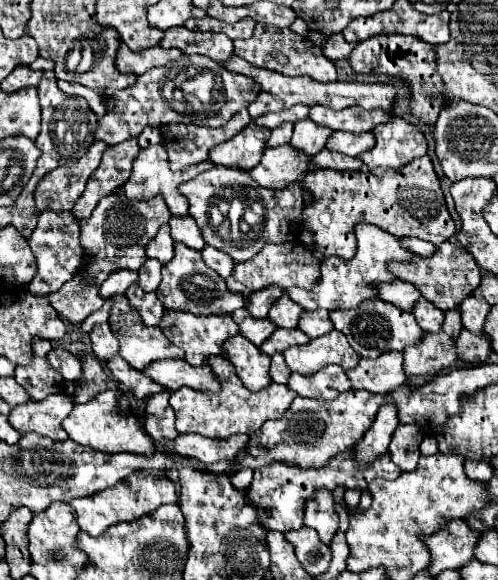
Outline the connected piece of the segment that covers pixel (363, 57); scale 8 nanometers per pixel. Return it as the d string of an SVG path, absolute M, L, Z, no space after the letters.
M377 34L369 40L363 40L355 46L353 54L349 56L349 64L355 72L363 74L389 74L403 78L413 94L411 110L417 118L435 124L439 110L445 102L445 86L441 86L441 76L437 74L437 54L435 46L421 42L419 38L405 36L405 34Z

